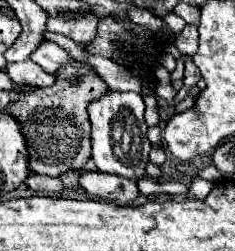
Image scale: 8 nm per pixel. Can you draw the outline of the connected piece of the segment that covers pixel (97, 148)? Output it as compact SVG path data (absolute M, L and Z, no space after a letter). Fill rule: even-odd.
M108 91L100 99L88 103L88 117L92 125L92 159L98 171L120 175L124 179L140 179L150 153L142 95L134 91Z

